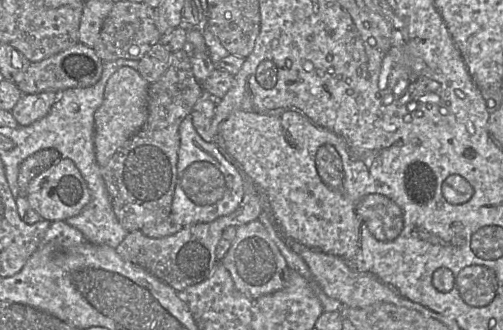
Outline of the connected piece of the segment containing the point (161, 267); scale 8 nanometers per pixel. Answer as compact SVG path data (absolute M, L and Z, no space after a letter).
M244 183L243 199L233 213L219 217L210 223L184 226L182 230L174 235L162 238L150 238L141 231L128 232L115 250L123 260L144 268L174 290L180 292L210 276L218 263L216 248L224 230L228 227L239 227L258 220L261 211L260 198L256 189L252 183Z

